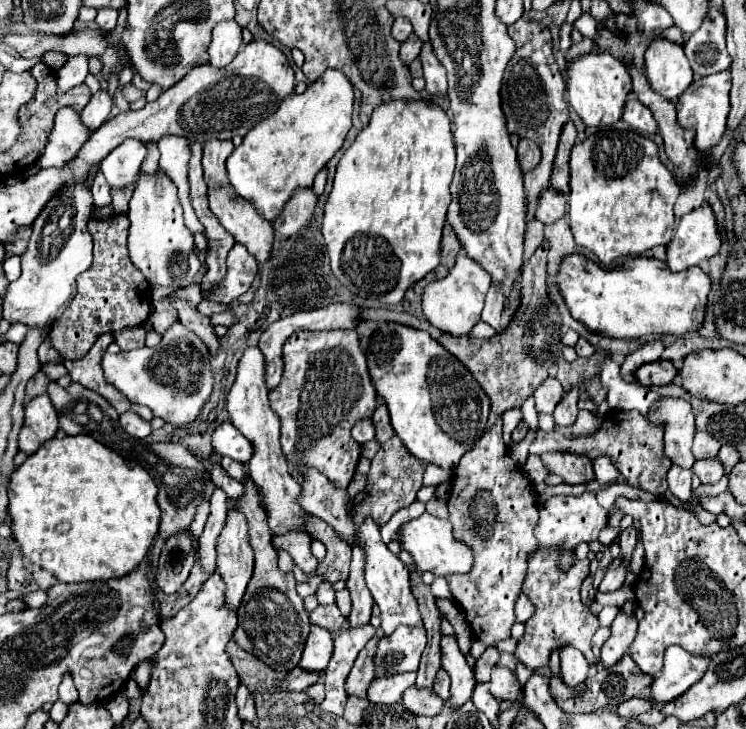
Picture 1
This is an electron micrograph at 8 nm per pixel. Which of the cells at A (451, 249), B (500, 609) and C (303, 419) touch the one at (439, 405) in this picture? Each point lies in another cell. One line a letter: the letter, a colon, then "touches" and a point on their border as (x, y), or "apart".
A: apart
B: touches (468, 450)
C: touches (368, 372)

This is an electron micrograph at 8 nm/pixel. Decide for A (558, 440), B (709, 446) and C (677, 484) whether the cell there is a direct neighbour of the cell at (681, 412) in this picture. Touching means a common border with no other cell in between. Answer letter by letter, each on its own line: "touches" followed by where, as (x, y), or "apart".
A: touches (663, 437)
B: touches (691, 446)
C: touches (680, 465)

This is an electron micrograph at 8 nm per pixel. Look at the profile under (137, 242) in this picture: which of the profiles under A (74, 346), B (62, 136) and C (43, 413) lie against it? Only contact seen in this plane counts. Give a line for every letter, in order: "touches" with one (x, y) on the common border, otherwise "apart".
A: touches (130, 259)
B: apart
C: apart

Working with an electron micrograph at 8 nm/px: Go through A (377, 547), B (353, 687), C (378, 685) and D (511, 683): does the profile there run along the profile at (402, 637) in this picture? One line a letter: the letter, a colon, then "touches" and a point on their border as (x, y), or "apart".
A: touches (399, 626)
B: touches (373, 656)
C: touches (394, 674)
D: apart

